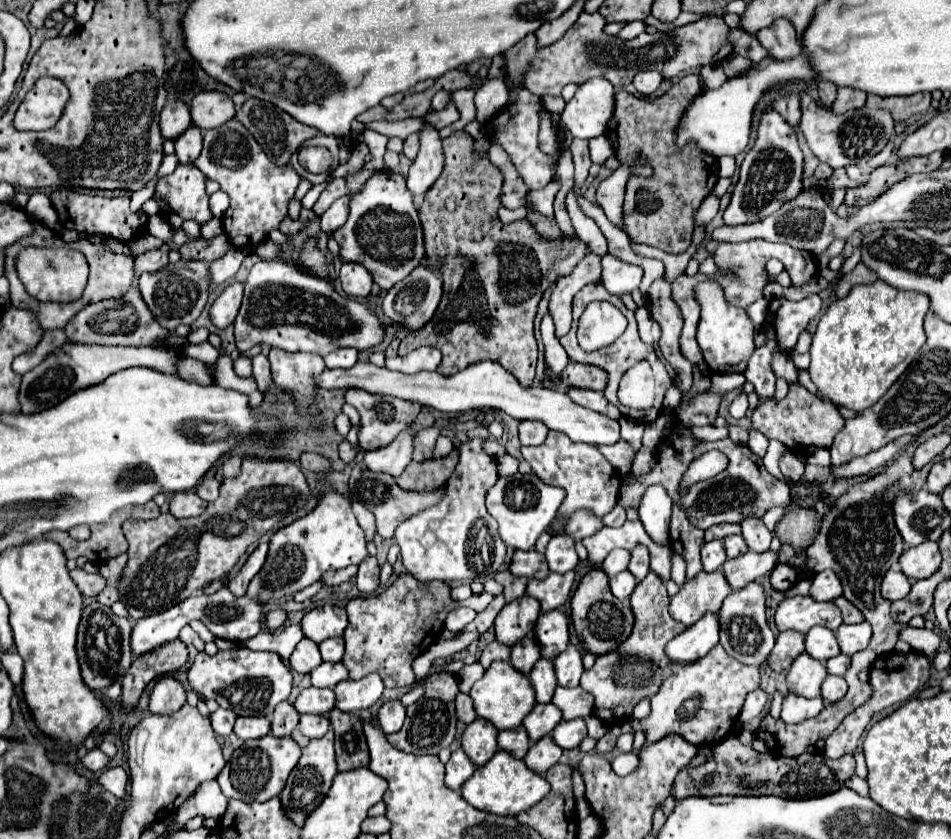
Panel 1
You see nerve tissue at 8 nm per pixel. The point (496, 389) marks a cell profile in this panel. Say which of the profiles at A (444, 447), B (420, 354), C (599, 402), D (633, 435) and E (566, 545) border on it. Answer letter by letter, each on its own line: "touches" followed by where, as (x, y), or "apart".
A: apart
B: touches (408, 374)
C: touches (589, 408)
D: touches (620, 428)
E: apart

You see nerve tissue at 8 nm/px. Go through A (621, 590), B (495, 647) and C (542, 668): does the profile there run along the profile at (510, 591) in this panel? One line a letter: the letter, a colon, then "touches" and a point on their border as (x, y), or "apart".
A: apart
B: apart
C: apart

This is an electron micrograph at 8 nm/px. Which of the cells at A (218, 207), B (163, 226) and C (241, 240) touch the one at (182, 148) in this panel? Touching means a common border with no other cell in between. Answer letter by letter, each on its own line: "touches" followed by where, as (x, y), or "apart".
A: apart
B: apart
C: touches (202, 147)

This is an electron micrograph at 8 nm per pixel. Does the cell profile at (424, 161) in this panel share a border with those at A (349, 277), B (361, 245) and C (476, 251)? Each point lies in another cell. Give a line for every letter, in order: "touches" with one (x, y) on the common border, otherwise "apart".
A: apart
B: touches (409, 189)
C: touches (441, 171)

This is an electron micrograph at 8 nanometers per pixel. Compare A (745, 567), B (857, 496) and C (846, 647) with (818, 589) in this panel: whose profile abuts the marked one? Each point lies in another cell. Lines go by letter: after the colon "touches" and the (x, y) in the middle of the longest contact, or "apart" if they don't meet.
A: apart
B: touches (835, 574)
C: apart

